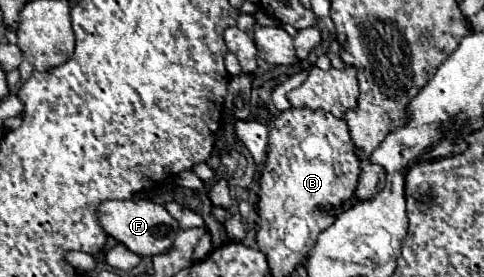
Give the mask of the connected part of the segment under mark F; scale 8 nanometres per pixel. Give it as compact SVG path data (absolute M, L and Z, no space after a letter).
M106 200L98 206L98 218L112 238L140 256L156 256L168 252L176 234L180 232L176 218L172 218L166 208L152 200Z

